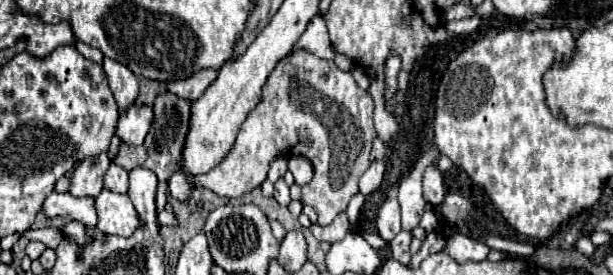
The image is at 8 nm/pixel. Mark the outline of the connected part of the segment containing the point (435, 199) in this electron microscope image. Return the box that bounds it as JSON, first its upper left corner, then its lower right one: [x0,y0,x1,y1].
[423,165,445,205]

